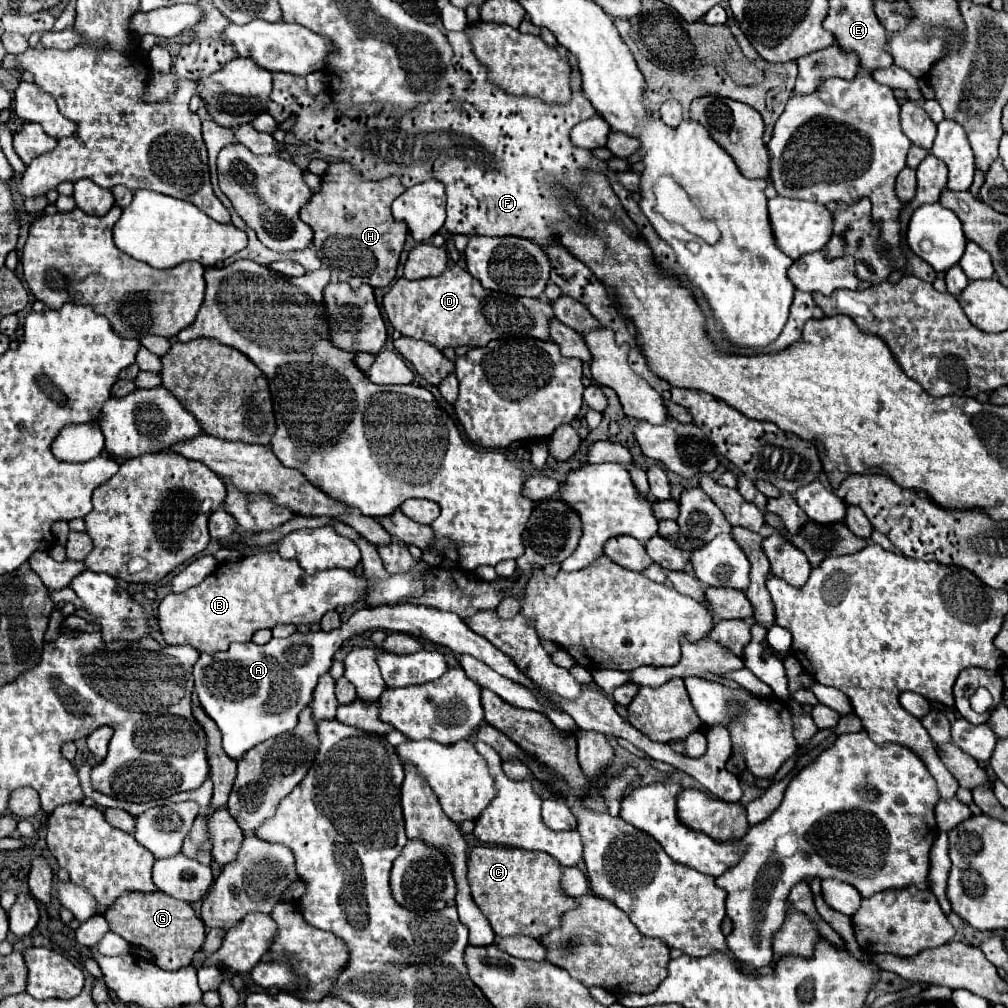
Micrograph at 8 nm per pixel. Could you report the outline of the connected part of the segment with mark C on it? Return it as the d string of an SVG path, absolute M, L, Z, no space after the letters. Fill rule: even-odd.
M475 847L469 855L469 885L471 895L481 913L491 923L495 935L529 935L543 937L555 929L555 921L561 919L565 911L577 907L573 897L561 891L561 871L563 867L541 851L521 851L511 847Z

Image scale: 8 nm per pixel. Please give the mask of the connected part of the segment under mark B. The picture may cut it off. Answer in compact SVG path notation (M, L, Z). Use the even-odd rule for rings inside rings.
M261 551L255 555L245 557L243 561L237 563L221 563L213 575L209 575L201 585L177 595L169 593L161 603L159 603L159 629L169 645L191 645L201 653L215 653L215 651L225 651L233 641L237 643L247 643L251 641L253 633L257 629L273 629L275 625L285 625L285 623L319 623L321 617L327 611L337 609L339 605L351 605L365 597L365 573L357 575L355 571L345 571L345 569L329 569L329 571L319 571L315 575L307 575L297 561L287 561L281 559L279 553L275 551Z

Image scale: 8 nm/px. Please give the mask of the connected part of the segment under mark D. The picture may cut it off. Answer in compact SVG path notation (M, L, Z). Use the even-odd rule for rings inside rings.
M459 265L449 267L439 277L427 277L421 281L399 279L383 297L383 307L391 325L401 335L427 341L439 349L455 349L459 345L485 347L489 341L501 339L507 333L549 339L549 319L555 317L549 301L493 293L481 287L481 283Z

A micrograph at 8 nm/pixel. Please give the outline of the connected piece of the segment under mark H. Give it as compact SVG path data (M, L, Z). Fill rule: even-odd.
M331 163L321 177L321 187L307 205L301 207L301 219L311 225L317 257L331 271L339 273L339 281L347 281L353 289L363 283L371 287L387 287L395 279L395 269L407 237L405 223L397 223L391 215L391 203L405 187L399 177L383 181L363 181L349 163Z

